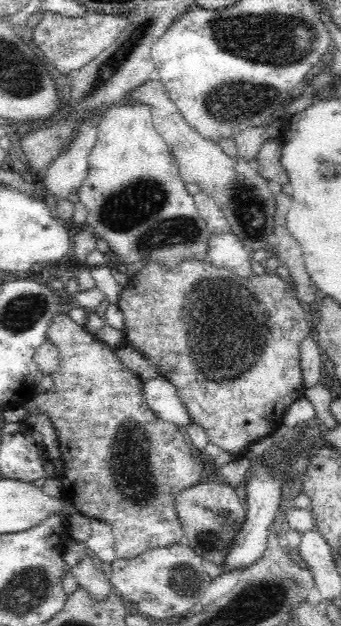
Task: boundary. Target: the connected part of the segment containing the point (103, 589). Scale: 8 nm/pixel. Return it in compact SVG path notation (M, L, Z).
M87 555L70 571L72 576L76 578L79 586L97 602L102 602L110 592L114 591L109 577L98 569L95 560L90 559Z

